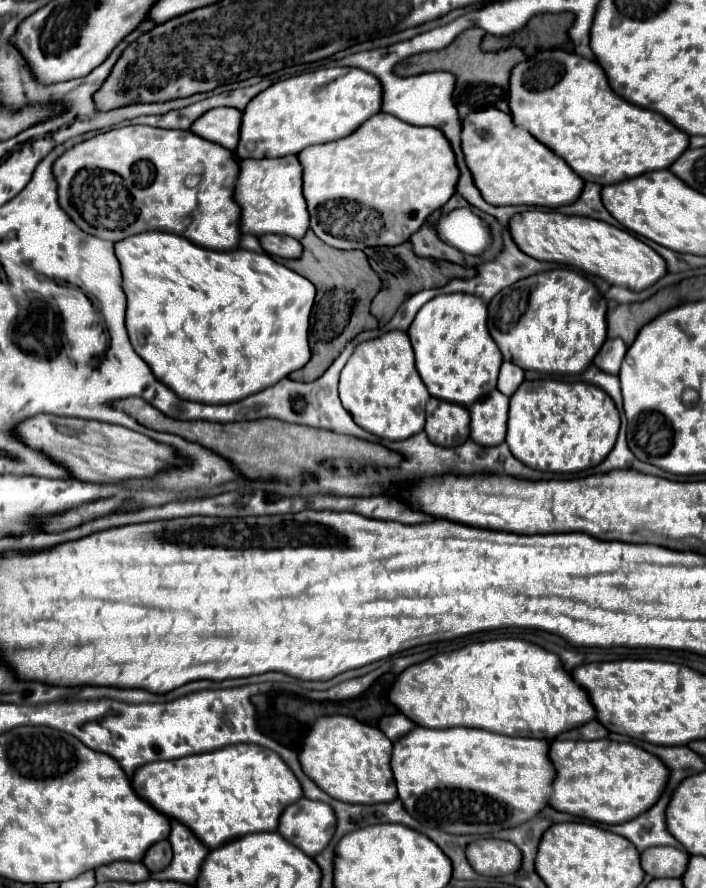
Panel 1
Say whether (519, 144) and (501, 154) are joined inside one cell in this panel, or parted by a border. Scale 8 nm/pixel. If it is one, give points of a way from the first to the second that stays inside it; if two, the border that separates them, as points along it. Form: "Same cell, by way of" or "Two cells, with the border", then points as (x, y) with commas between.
Same cell, by way of (510, 153)

